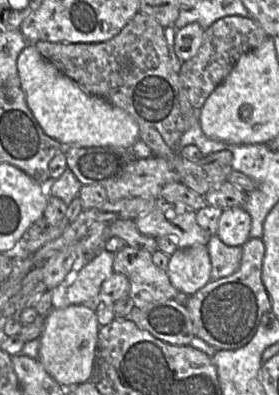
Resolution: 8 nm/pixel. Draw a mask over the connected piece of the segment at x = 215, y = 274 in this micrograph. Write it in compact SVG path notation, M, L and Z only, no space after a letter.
M217 235L207 243L211 261L211 281L228 277L235 273L241 264L242 247L228 246Z

